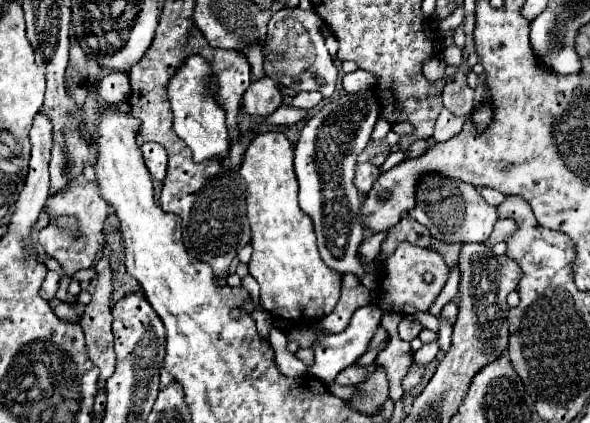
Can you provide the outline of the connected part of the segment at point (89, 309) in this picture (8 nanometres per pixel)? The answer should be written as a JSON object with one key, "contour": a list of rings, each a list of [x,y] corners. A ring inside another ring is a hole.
{"contour":[[[104,246],[102,258],[96,262],[96,272],[98,272],[98,284],[92,294],[92,302],[86,306],[86,312],[82,316],[82,330],[86,334],[86,350],[88,358],[100,368],[100,378],[108,380],[114,370],[116,354],[114,354],[114,336],[112,336],[112,306],[110,306],[110,292],[112,292],[112,266],[110,266],[110,250]]]}

